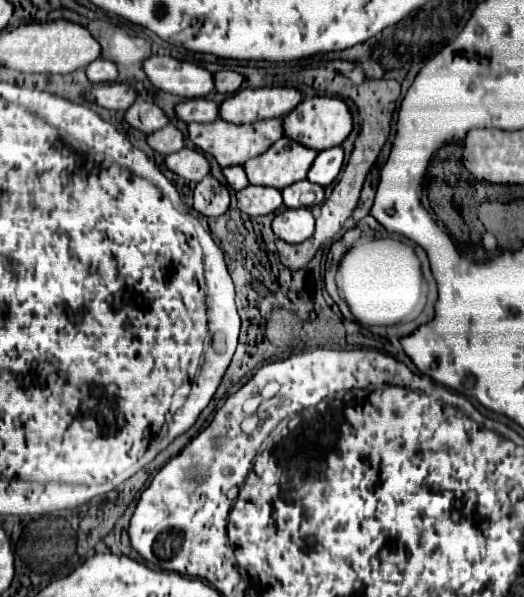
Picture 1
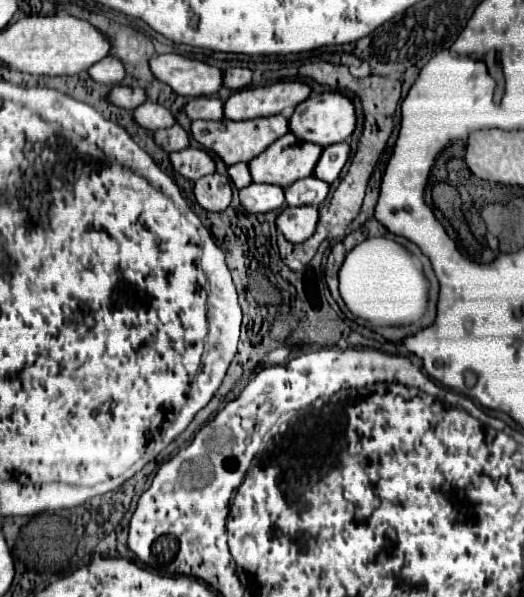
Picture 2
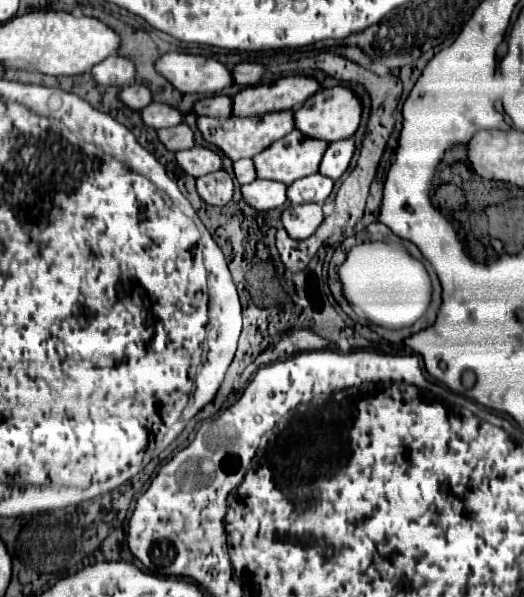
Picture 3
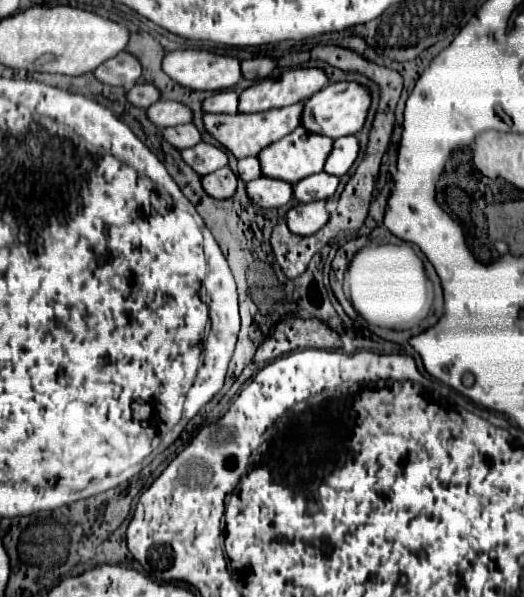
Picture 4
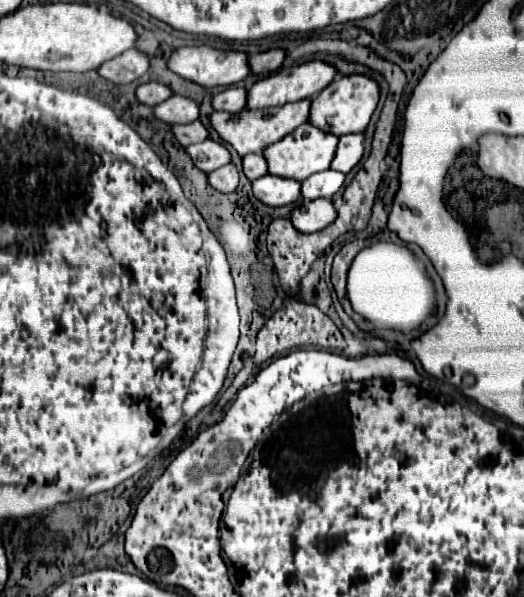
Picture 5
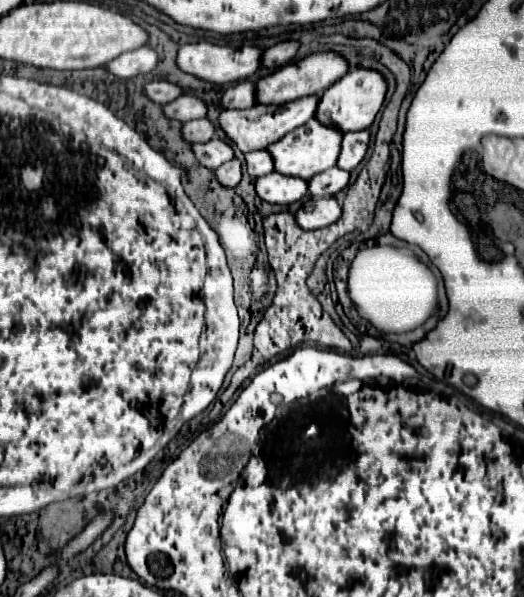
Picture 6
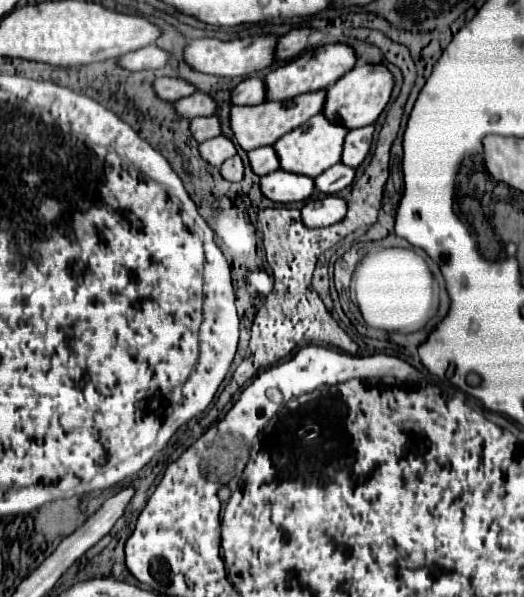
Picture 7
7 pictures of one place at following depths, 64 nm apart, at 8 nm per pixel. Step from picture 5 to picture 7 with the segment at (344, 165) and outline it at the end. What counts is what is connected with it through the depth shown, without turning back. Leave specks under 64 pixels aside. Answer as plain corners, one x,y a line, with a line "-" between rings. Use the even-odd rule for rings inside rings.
364,126
358,130
350,130
346,134
346,142
344,142
344,152
342,152
342,162
350,168
358,168
368,150
370,150
370,142
372,142
372,134
374,134
374,126

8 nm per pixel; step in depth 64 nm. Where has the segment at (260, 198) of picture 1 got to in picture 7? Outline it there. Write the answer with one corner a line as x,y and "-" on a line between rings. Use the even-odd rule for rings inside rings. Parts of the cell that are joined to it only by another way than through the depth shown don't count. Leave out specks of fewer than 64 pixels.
276,170
260,178
260,190
272,202
280,202
280,204
302,202
312,196
314,180
302,174

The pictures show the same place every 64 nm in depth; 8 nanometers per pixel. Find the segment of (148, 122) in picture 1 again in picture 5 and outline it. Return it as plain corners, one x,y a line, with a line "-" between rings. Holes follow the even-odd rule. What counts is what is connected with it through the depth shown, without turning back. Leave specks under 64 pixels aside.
170,96
166,102
160,102
158,106
154,106
154,116
160,122
166,122
170,126
174,124
190,124
194,120
198,120
200,110
198,104
182,98
182,96

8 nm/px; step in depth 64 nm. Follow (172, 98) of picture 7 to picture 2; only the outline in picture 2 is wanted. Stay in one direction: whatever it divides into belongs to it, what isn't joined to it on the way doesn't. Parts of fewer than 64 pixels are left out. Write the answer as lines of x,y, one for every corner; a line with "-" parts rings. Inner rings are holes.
114,86
108,94
108,102
118,106
118,108
126,108
126,110
134,110
138,108
142,102
146,100
144,90
142,88
130,88
130,86

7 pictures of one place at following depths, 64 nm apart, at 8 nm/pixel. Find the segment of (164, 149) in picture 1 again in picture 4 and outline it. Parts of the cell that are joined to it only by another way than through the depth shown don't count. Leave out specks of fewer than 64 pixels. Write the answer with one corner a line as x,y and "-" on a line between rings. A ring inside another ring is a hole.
192,122
190,124
182,124
182,126
164,128
162,134
164,134
164,140
168,144
172,144
174,148
178,148
178,150
196,146
200,142
200,132
196,130
196,126

